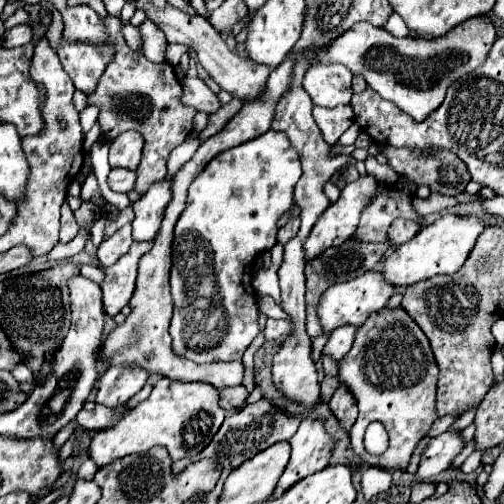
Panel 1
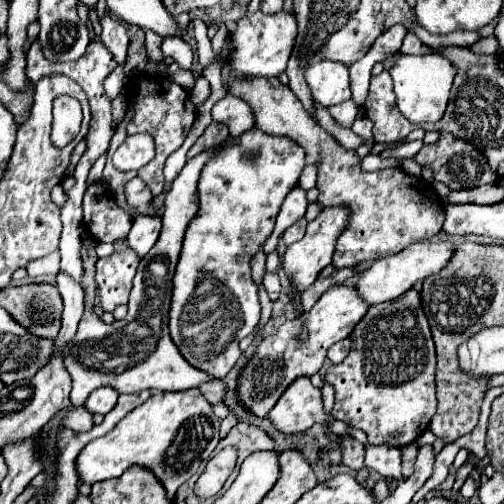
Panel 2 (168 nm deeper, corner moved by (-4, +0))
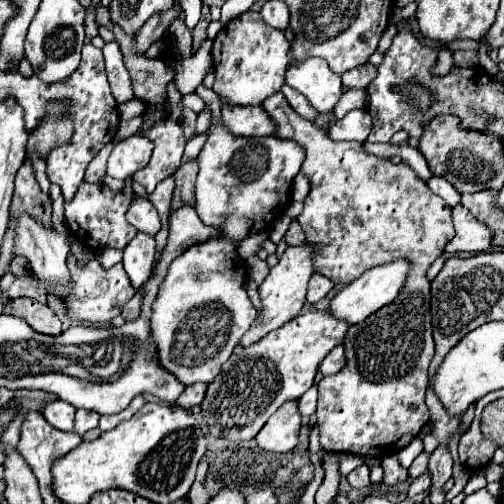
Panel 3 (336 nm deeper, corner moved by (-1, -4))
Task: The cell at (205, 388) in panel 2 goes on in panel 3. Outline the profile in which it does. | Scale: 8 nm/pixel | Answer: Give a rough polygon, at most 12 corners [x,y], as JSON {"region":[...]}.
{"region":[[190,384],[176,400],[184,408],[204,400],[208,384]]}

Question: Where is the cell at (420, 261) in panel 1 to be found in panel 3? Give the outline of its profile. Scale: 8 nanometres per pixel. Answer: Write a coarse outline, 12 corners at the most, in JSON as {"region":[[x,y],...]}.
{"region":[[408,260],[366,270],[330,302],[330,312],[358,324],[396,300]]}

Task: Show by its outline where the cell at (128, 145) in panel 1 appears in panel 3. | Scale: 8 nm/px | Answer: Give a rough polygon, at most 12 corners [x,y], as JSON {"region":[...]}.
{"region":[[144,136],[118,142],[108,158],[108,176],[130,178],[152,156]]}

